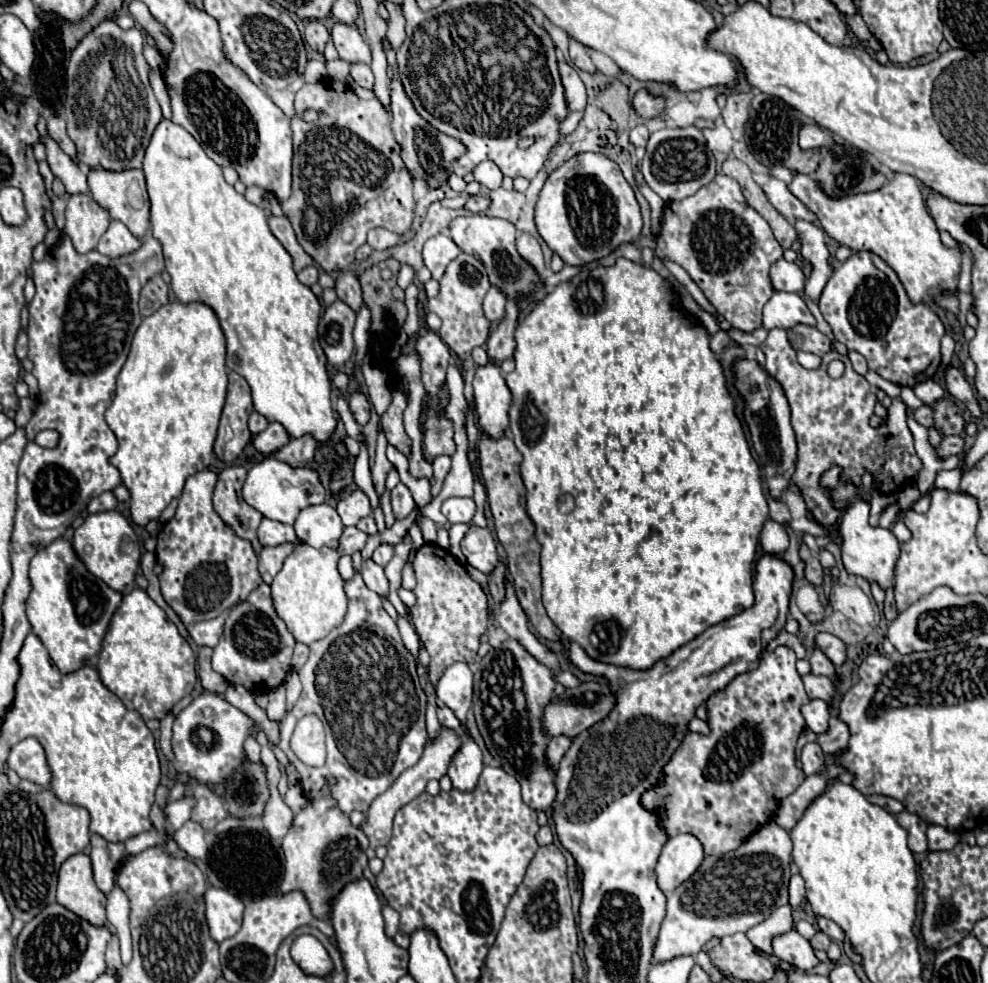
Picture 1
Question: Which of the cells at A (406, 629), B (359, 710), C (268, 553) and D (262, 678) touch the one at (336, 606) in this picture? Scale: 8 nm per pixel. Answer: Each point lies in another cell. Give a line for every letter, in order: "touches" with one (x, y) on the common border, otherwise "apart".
A: apart
B: touches (341, 621)
C: touches (283, 562)
D: touches (279, 615)

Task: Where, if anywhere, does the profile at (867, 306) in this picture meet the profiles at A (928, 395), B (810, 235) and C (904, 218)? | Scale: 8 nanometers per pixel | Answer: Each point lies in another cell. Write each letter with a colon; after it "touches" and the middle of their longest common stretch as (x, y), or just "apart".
A: touches (922, 382)
B: touches (826, 282)
C: touches (897, 276)

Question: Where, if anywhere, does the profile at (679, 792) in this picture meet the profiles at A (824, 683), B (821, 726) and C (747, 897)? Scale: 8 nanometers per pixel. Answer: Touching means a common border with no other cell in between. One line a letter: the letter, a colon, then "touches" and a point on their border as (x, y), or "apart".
A: touches (804, 688)
B: touches (802, 714)
C: touches (741, 843)

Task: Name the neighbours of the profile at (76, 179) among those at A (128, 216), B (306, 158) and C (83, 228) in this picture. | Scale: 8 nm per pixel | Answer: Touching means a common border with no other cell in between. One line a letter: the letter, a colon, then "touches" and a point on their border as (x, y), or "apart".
A: touches (87, 182)
B: apart
C: touches (79, 192)

